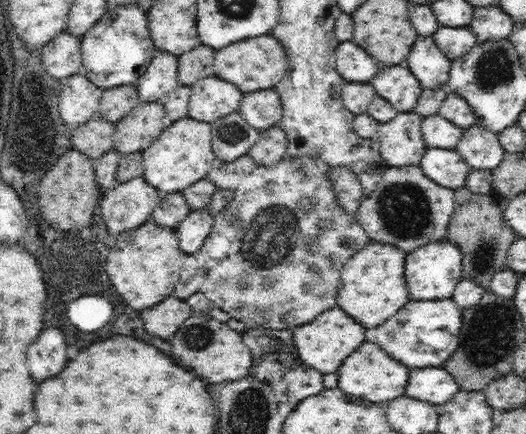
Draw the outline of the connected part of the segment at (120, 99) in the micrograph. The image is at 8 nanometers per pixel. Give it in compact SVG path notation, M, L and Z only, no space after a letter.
M122 85L107 88L100 99L99 114L107 121L116 124L121 122L141 101L138 98L136 85Z

